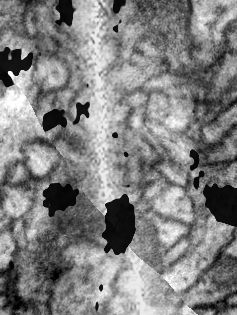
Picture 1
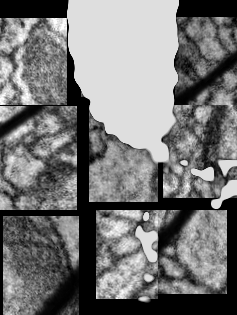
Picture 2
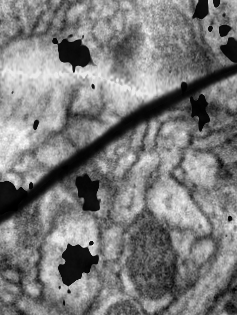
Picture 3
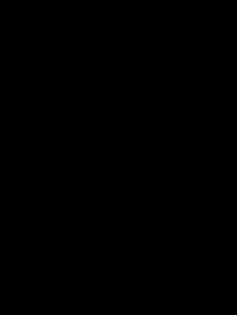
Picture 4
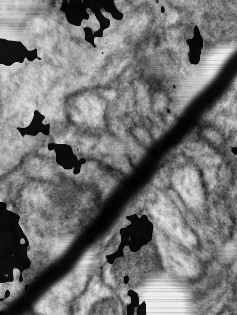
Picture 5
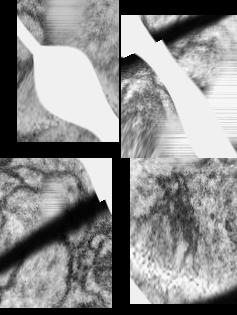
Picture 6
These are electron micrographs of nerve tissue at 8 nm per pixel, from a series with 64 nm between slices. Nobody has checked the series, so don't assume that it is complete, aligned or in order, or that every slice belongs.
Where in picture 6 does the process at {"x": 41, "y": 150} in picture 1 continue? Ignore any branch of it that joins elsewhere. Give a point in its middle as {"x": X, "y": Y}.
{"x": 67, "y": 190}

